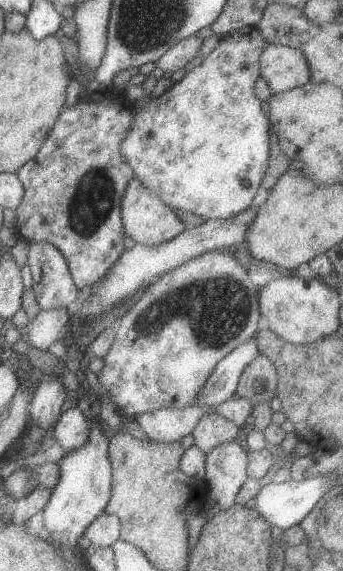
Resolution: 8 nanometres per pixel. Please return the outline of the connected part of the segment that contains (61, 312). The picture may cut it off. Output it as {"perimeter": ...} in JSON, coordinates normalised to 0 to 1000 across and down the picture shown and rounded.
{"perimeter":[[[190,538],[160,539],[160,543],[120,543],[102,559],[82,567],[82,602],[114,609],[114,613],[155,613],[178,588],[190,587],[201,559],[204,546]]]}

